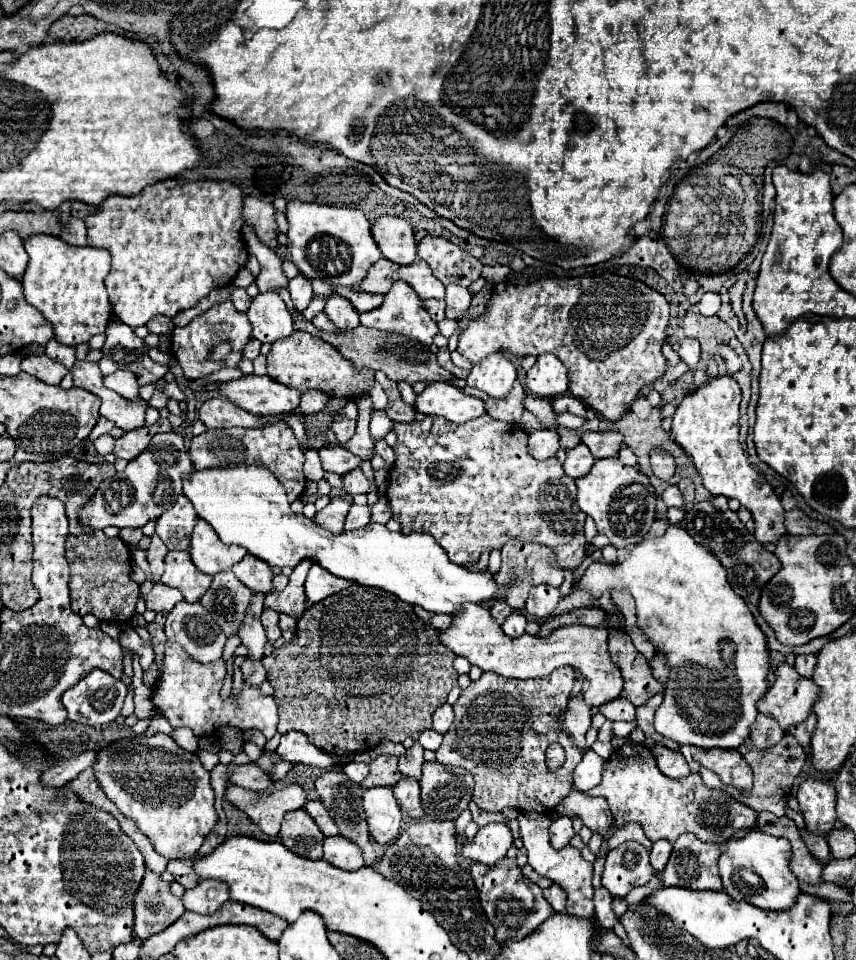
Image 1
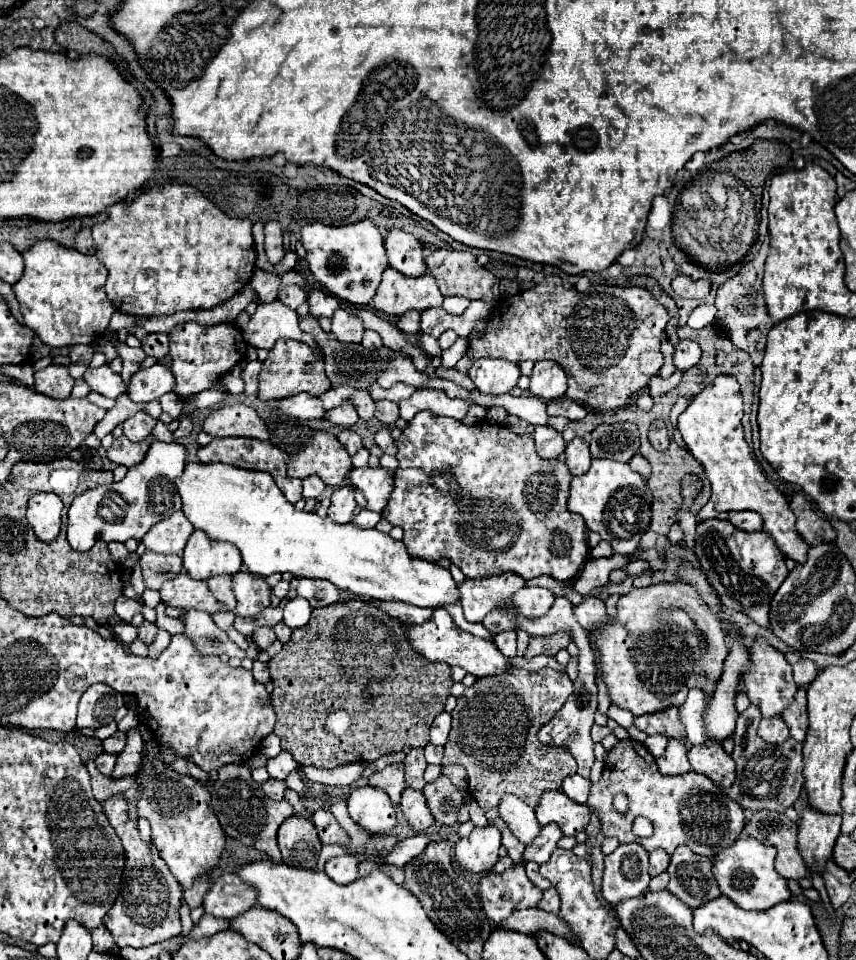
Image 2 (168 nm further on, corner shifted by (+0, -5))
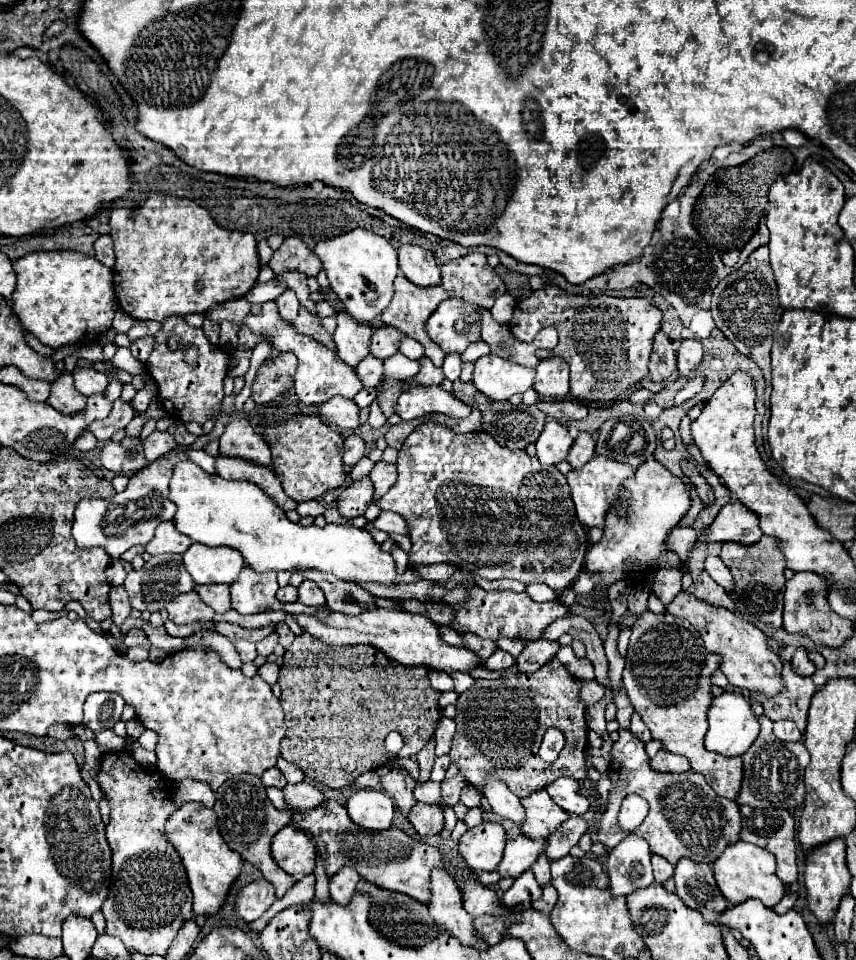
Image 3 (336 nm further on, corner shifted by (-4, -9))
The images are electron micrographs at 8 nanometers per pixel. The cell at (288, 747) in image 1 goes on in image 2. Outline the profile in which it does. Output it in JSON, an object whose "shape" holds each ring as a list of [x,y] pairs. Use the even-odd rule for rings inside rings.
{"shape":[[[281,750],[275,758],[269,758],[269,762],[267,762],[265,768],[267,768],[267,772],[269,772],[271,778],[285,780],[289,772],[299,770],[299,764],[295,764],[295,758],[291,758],[289,750]]]}

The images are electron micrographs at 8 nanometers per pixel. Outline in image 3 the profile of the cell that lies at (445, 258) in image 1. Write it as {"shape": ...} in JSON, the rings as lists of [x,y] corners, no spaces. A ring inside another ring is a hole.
{"shape":[[[471,252],[459,260],[443,264],[441,278],[441,286],[449,296],[463,298],[487,310],[505,292],[505,284],[481,252]]]}

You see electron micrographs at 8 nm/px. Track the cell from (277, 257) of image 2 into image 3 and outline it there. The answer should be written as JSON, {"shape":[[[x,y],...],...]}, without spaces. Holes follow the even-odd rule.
{"shape":[[[285,238],[281,248],[269,260],[269,266],[275,274],[301,272],[305,276],[317,276],[323,268],[317,254],[311,254],[311,250],[299,238]]]}

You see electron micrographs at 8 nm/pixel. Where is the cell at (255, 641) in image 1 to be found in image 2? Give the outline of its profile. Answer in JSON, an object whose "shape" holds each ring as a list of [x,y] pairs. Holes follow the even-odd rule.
{"shape":[[[241,570],[233,578],[233,592],[237,596],[237,610],[235,614],[241,618],[257,616],[263,608],[269,606],[271,588],[265,584],[263,578],[251,576],[249,572]]]}

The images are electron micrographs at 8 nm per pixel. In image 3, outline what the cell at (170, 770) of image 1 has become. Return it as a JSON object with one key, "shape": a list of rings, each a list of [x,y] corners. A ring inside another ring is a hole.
{"shape":[[[197,802],[181,804],[181,808],[171,814],[165,826],[169,842],[179,852],[183,866],[189,876],[189,886],[193,890],[193,912],[203,916],[215,916],[221,906],[227,900],[227,894],[231,890],[231,884],[237,880],[243,858],[229,850],[229,846],[223,842],[219,830],[217,830],[217,818],[211,808],[205,808]]]}

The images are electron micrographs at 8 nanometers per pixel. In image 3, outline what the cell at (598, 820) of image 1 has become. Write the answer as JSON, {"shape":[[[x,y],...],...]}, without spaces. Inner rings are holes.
{"shape":[[[539,790],[521,800],[525,808],[525,820],[521,822],[521,834],[527,838],[549,838],[561,822],[567,820],[567,812],[563,812],[547,794],[547,790]]]}

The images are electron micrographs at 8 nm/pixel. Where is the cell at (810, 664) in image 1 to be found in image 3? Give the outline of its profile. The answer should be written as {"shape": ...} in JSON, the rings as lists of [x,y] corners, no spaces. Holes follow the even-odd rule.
{"shape":[[[799,646],[793,654],[793,660],[791,660],[791,666],[793,670],[799,674],[799,676],[813,676],[815,672],[815,666],[813,662],[807,658],[807,650],[803,646]]]}

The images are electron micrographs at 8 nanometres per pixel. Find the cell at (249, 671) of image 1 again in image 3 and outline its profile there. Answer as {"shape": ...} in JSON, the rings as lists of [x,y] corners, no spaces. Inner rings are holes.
{"shape":[[[267,662],[259,668],[259,676],[269,682],[269,684],[275,684],[277,682],[277,676],[279,676],[279,664],[277,662]]]}

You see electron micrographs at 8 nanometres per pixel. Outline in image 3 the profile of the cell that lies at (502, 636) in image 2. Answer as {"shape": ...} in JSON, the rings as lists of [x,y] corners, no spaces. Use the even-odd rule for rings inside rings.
{"shape":[[[495,650],[487,660],[485,660],[485,668],[487,670],[507,670],[511,668],[515,662],[515,658],[503,650]]]}

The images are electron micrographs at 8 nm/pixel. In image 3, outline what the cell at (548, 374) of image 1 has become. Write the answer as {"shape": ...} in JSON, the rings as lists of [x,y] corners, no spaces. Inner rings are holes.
{"shape":[[[561,358],[539,360],[533,388],[545,398],[563,398],[569,392],[569,366]]]}

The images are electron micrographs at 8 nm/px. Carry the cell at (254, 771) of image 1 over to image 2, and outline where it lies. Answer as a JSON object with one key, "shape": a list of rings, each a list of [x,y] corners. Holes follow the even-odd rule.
{"shape":[[[269,778],[265,782],[259,784],[261,790],[271,798],[271,800],[281,800],[283,798],[283,790],[285,790],[285,782],[279,782],[275,778]]]}

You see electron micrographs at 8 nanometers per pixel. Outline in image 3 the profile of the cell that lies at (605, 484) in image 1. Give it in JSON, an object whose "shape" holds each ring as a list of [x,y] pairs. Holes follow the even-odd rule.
{"shape":[[[595,454],[583,468],[571,470],[567,474],[567,484],[571,488],[571,498],[577,510],[577,518],[583,526],[587,528],[603,528],[605,526],[605,514],[607,510],[613,506],[613,502],[619,498],[619,492],[623,490],[623,480],[631,478],[631,474],[635,474],[635,468],[615,462],[607,456],[599,456]]]}

